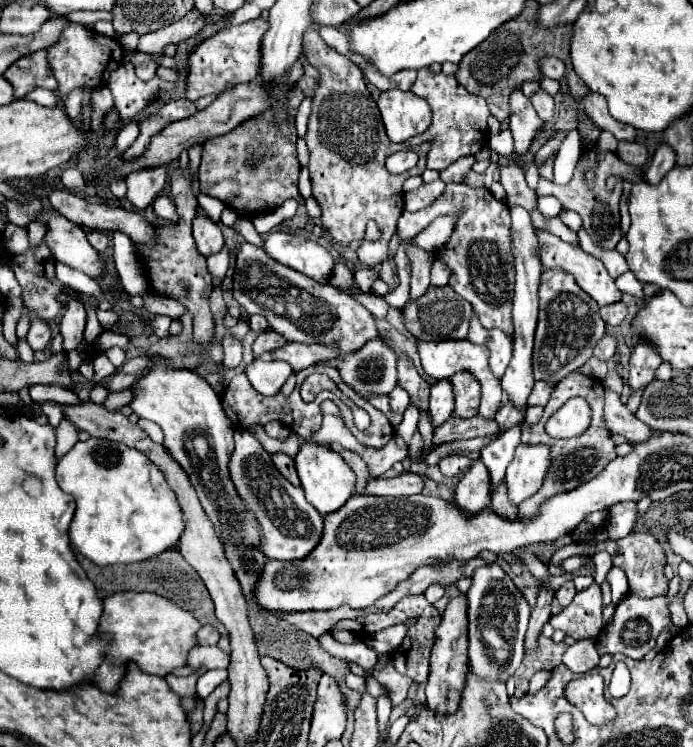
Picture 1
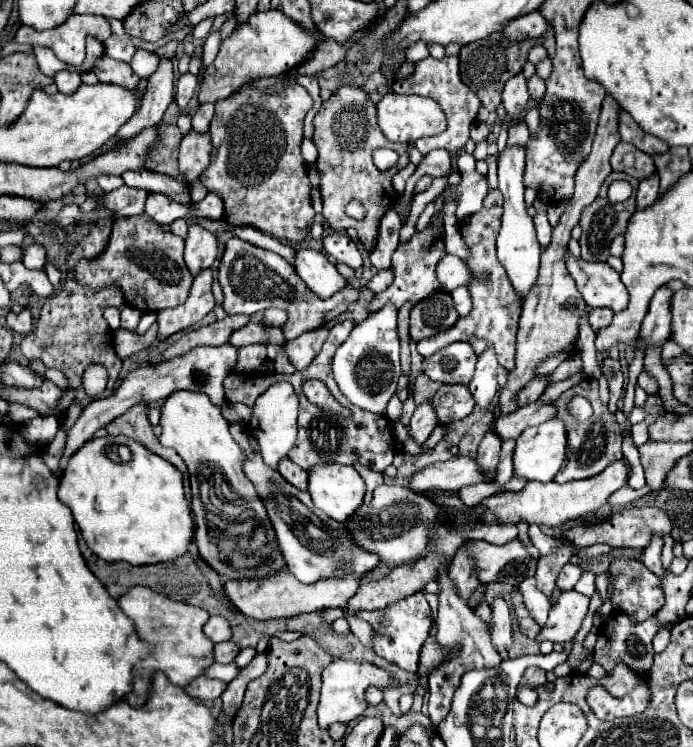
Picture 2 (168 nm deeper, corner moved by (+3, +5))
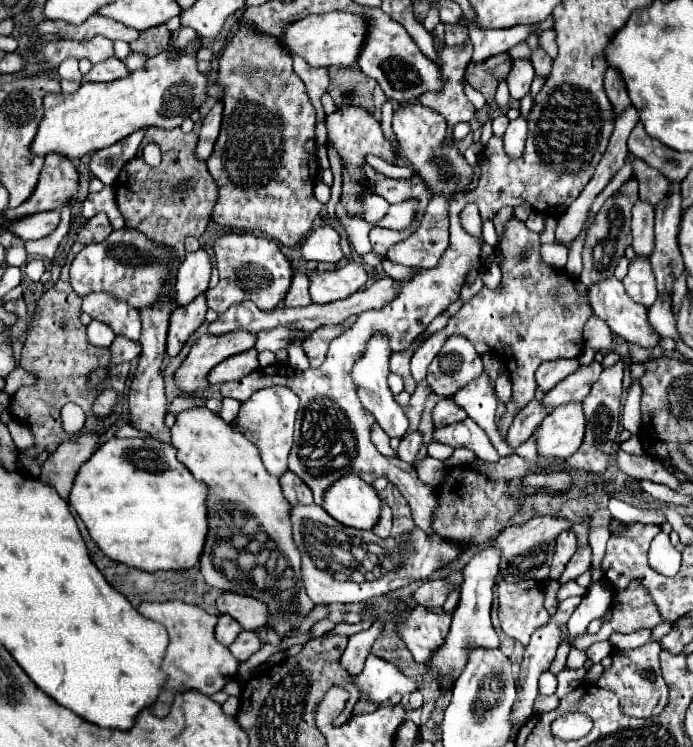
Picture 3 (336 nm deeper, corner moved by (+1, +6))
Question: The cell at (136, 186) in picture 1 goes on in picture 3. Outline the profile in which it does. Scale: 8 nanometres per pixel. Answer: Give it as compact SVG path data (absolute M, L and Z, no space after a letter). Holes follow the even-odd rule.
M105 187L99 193L89 193L87 199L83 201L83 215L87 219L91 219L93 215L105 211L113 229L121 229L125 225L123 215L119 215L119 207L115 201L115 189L113 187Z

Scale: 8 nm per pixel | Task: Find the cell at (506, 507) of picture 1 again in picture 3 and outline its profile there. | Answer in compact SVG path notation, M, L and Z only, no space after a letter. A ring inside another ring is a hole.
M533 399L531 403L527 403L527 407L521 409L521 413L515 417L515 421L513 421L513 425L511 425L509 433L507 433L509 447L515 449L521 443L525 443L531 437L535 425L539 425L539 421L543 421L545 415L547 415L547 409L543 409L539 405L539 401Z

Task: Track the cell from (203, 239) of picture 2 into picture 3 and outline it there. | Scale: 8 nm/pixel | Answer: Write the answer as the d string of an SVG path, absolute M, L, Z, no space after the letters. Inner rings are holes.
M201 247L199 251L185 253L185 259L177 273L177 297L179 305L191 303L191 299L203 291L207 291L207 283L211 277L211 259L209 253Z

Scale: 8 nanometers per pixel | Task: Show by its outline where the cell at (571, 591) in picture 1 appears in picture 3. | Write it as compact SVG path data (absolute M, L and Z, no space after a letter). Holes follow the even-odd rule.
M583 547L577 549L575 557L571 557L571 561L567 563L563 575L559 577L559 583L567 583L567 581L575 581L581 573L589 571L591 567L591 547Z

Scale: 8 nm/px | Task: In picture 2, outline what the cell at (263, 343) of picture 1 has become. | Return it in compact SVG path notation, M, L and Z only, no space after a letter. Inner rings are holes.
M263 344L243 346L243 348L239 348L237 366L233 368L233 372L253 372L253 370L259 370L265 360L267 360L267 352L265 352Z

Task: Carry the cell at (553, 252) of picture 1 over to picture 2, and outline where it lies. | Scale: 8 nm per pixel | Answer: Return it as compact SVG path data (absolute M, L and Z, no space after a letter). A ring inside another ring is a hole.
M567 254L567 270L573 276L577 290L591 308L611 308L621 312L629 304L627 288L619 274L603 262L585 262Z

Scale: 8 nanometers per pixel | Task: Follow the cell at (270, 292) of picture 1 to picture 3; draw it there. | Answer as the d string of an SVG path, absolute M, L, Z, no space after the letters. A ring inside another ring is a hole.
M229 233L215 241L215 265L219 269L219 283L215 289L207 289L207 305L217 313L225 313L231 305L245 299L253 301L259 309L271 311L289 291L291 267L281 253L279 243L267 237L255 237L251 233Z

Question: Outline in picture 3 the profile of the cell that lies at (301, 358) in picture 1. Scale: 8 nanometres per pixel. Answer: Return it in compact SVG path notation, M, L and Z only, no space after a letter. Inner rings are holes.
M347 319L347 321L339 323L339 325L323 325L323 327L315 329L313 333L309 333L309 337L303 341L301 347L303 347L303 351L305 351L307 359L309 359L309 365L313 369L317 369L323 363L323 357L325 357L325 353L329 349L329 341L333 337L337 337L337 333L341 333L341 329L347 329L347 325L351 321L353 319Z

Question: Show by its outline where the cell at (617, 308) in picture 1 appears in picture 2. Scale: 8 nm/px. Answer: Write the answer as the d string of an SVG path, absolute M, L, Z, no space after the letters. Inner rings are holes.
M595 308L589 314L589 324L591 324L593 332L597 334L601 328L607 328L611 324L611 318L613 318L613 310L609 310L609 308Z

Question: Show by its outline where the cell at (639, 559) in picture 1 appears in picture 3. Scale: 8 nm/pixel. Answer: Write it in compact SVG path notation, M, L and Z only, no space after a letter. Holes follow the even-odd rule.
M631 581L627 589L615 593L611 607L611 623L619 633L633 633L637 629L649 627L653 629L663 621L657 605L651 601L649 591L641 585L641 581Z

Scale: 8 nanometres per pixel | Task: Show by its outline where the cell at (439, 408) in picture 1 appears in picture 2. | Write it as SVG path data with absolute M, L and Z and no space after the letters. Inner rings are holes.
M425 402L425 404L417 406L417 410L415 410L413 418L411 418L411 424L409 424L411 438L417 444L423 444L429 438L429 434L433 432L435 422L437 422L437 416L435 416L435 410L433 410L431 402Z

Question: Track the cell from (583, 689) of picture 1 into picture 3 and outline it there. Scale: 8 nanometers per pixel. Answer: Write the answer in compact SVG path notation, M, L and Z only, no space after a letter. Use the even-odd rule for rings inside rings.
M651 641L637 649L615 649L611 667L605 669L603 679L597 681L599 687L605 687L617 695L617 699L621 703L621 711L625 715L653 717L659 711L663 711L663 707L667 705L669 693L667 693L667 685L665 685L665 681L661 677L661 669L659 669L659 651L661 651L661 647L657 641Z

